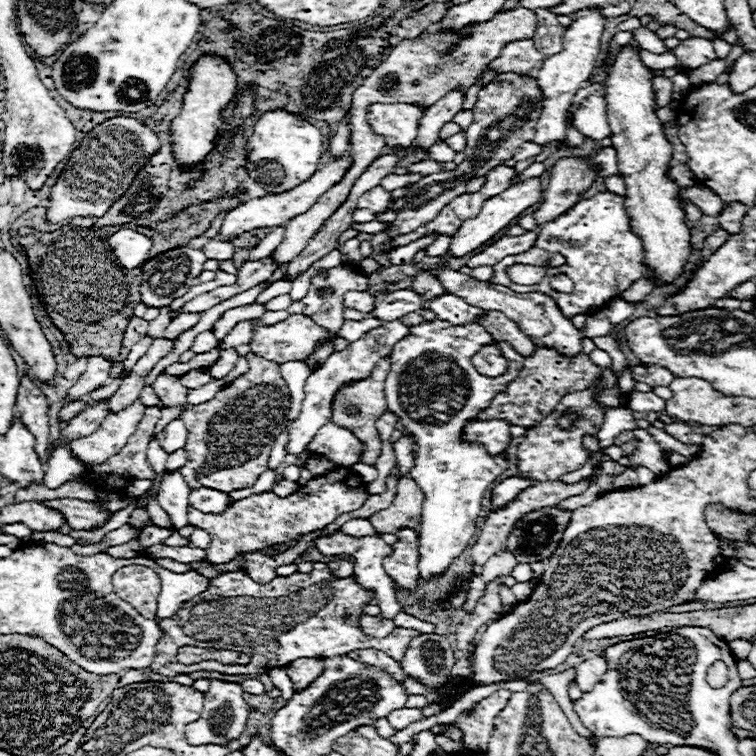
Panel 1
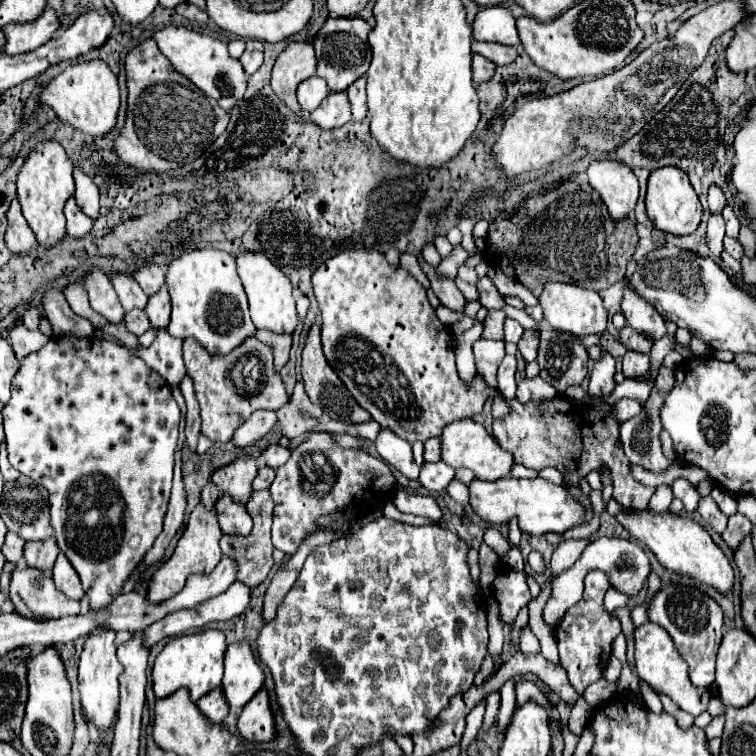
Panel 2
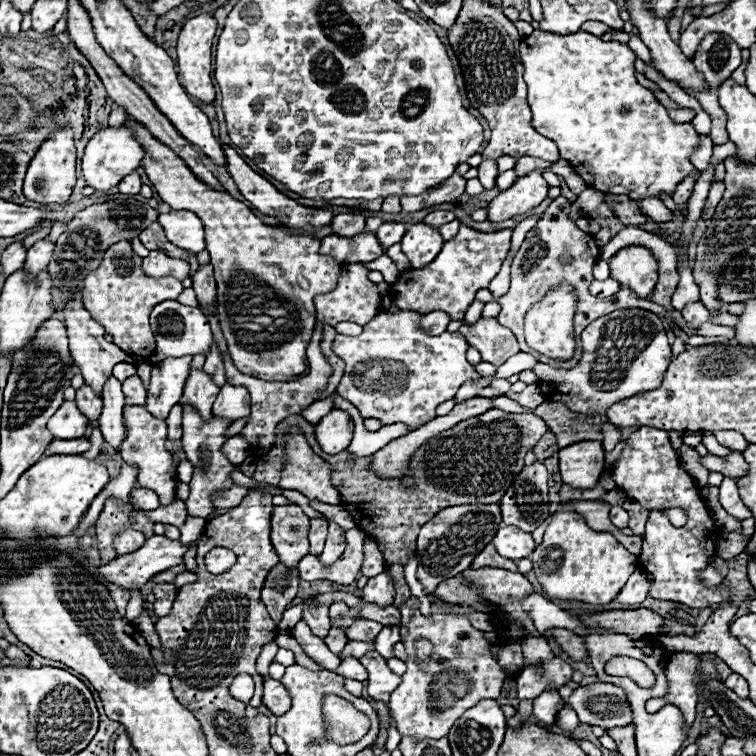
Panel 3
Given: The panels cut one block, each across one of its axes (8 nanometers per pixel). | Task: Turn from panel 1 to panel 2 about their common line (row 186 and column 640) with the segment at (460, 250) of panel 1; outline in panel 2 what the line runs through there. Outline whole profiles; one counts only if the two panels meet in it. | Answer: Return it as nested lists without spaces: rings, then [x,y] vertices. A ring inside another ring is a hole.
[[[626,508],[624,512],[616,514],[616,520],[644,546],[648,546],[656,558],[662,562],[664,568],[680,574],[688,574],[704,584],[710,584],[718,588],[720,592],[728,592],[734,584],[734,570],[724,556],[724,552],[714,544],[710,534],[690,516],[680,516],[672,512],[660,512],[652,514],[648,508],[636,510],[636,508]]]

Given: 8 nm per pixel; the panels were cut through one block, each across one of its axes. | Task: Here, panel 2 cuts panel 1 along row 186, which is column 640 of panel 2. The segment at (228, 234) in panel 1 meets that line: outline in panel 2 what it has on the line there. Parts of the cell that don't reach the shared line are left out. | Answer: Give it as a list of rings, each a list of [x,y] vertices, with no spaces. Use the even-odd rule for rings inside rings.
[[[628,284],[624,286],[620,308],[622,308],[626,322],[634,330],[650,334],[650,338],[654,338],[654,340],[658,340],[666,334],[664,318],[660,318],[658,310],[654,310],[654,306],[648,304],[640,294],[636,294],[636,290],[632,290]]]

